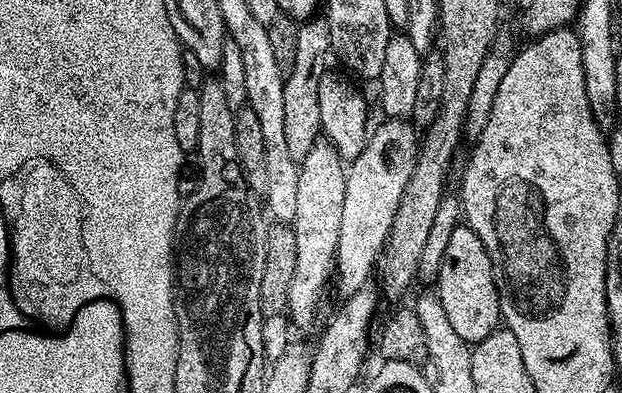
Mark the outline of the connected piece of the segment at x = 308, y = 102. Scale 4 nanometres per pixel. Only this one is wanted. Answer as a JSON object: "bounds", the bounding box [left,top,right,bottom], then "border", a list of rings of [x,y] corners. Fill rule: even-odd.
{"bounds":[284,16,332,162],"border":[[[325,16],[301,22],[298,27],[298,46],[296,64],[292,75],[284,79],[284,136],[288,138],[288,152],[292,159],[301,162],[312,148],[312,143],[320,139],[322,133],[319,106],[320,78],[328,70],[326,60],[332,57],[329,41],[329,27]]]}

